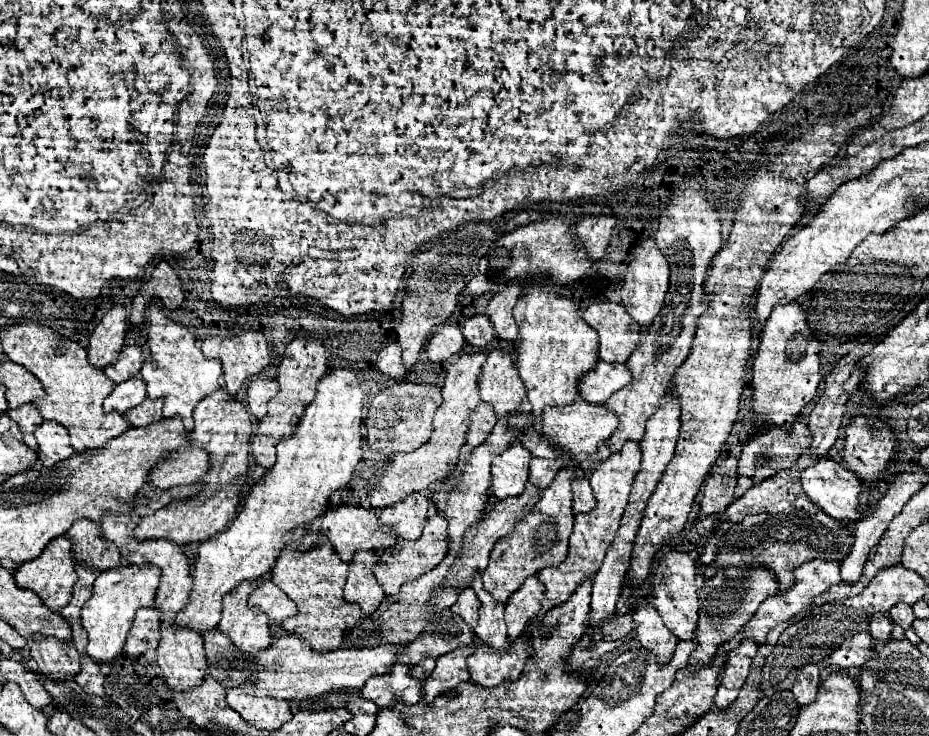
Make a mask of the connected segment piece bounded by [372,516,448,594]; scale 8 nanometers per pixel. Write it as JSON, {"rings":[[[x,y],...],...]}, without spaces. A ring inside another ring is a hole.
{"rings":[[[432,516],[426,520],[422,536],[418,540],[414,540],[414,542],[398,540],[394,546],[390,546],[390,550],[385,550],[380,554],[380,560],[376,562],[376,566],[372,566],[372,574],[382,584],[386,594],[396,594],[404,582],[410,582],[410,580],[422,576],[424,572],[430,572],[434,566],[438,566],[442,562],[442,558],[448,550],[446,528],[448,528],[448,522],[444,518]]]}

